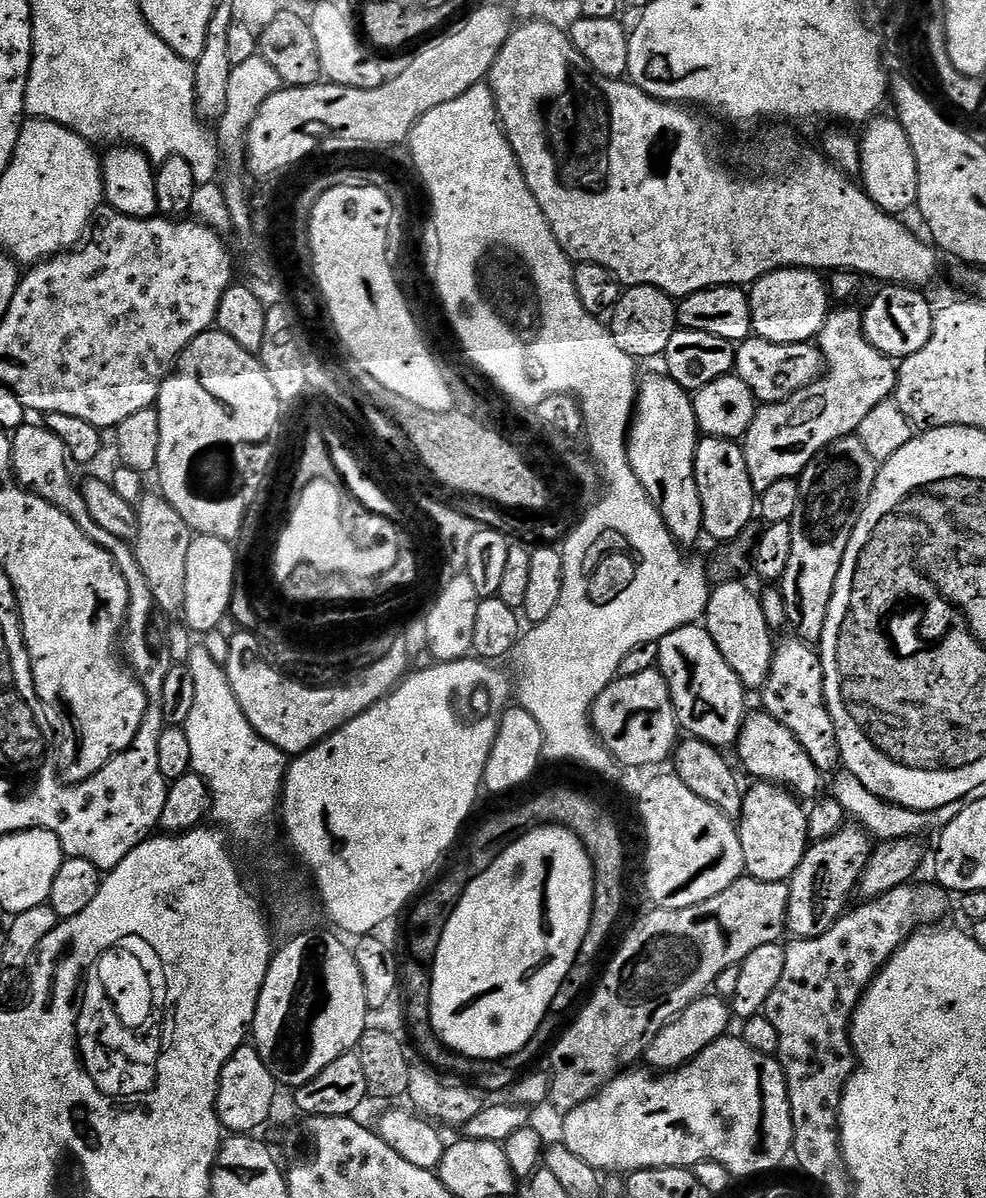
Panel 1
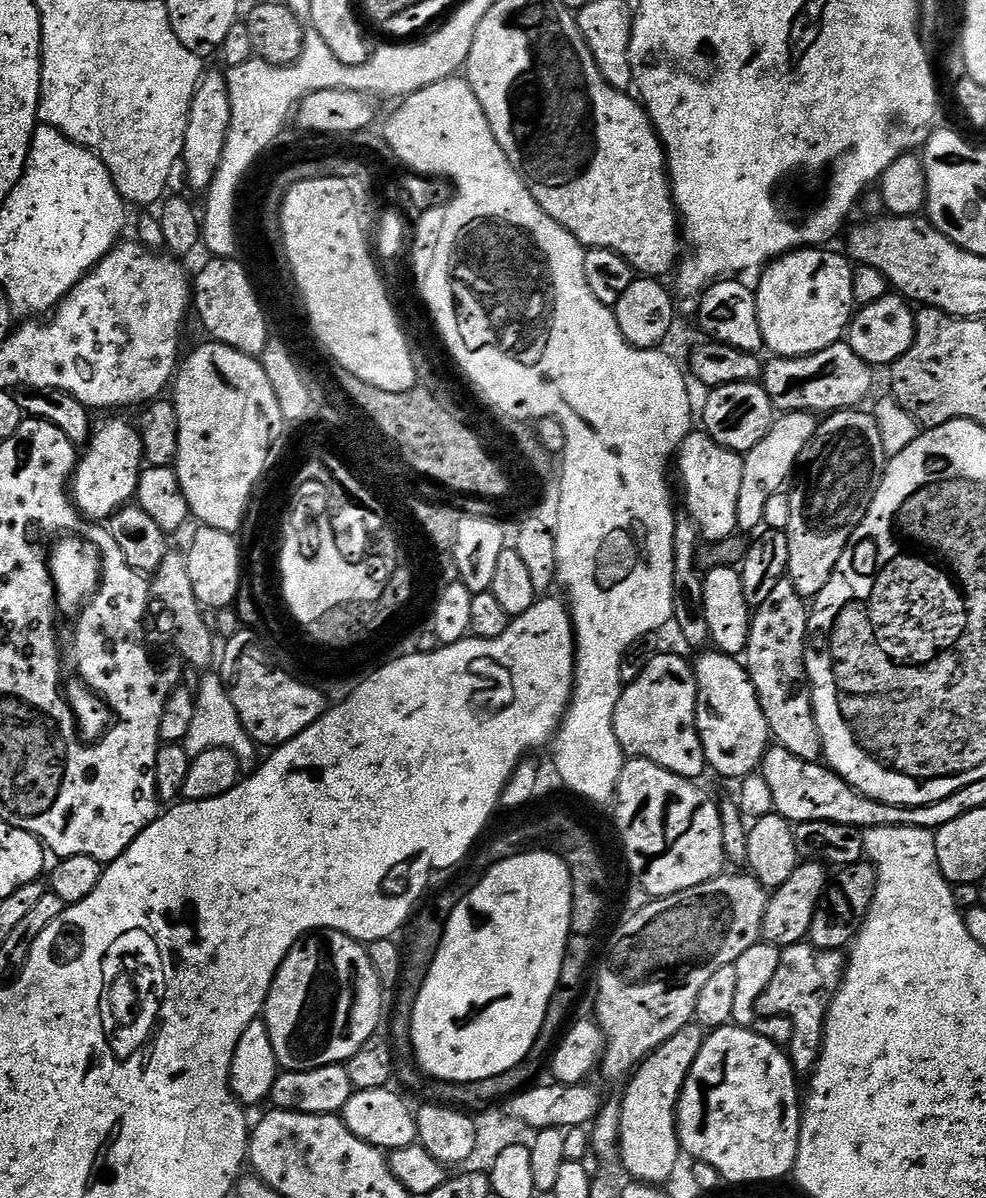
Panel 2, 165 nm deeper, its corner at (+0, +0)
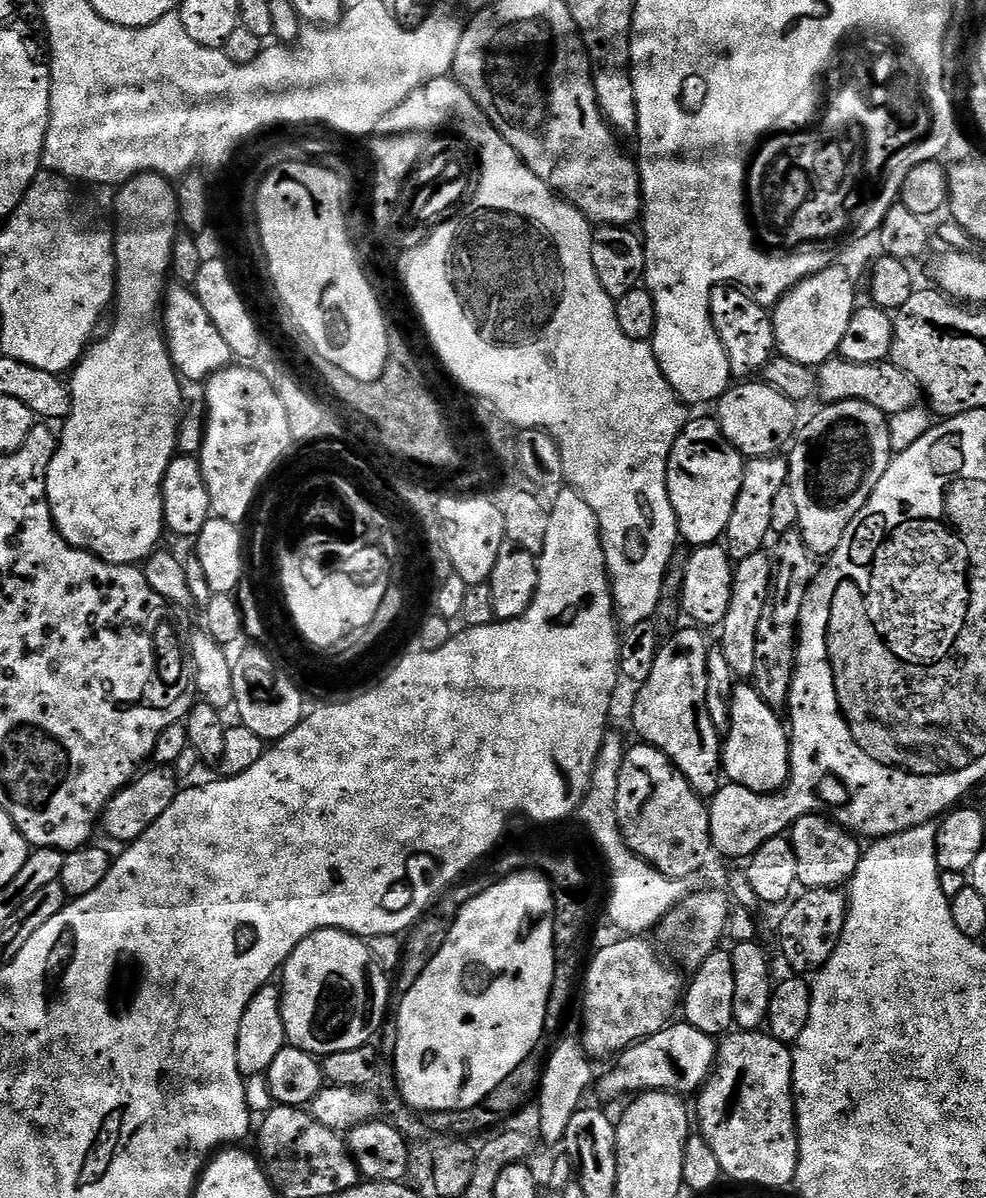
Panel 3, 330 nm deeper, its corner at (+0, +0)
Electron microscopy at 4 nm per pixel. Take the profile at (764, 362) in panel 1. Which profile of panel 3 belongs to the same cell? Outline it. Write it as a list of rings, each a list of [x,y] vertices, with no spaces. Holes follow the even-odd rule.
[[[833,358],[821,364],[818,369],[818,396],[825,405],[840,403],[843,400],[861,400],[876,407],[889,417],[902,414],[902,410],[917,407],[922,393],[920,386],[910,374],[906,374],[897,364],[859,364],[843,358]]]

